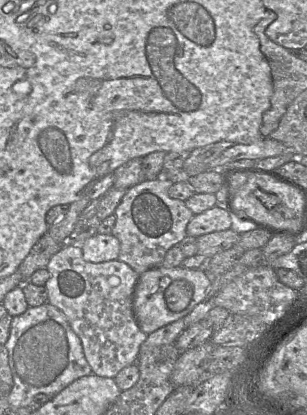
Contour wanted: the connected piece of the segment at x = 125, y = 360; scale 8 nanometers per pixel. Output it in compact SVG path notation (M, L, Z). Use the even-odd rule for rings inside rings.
M71 243L64 244L64 247L51 257L46 268L50 273L50 277L44 286L47 290L48 295L47 302L60 309L68 318L73 331L81 340L84 355L92 369L93 374L102 377L114 378L123 368L136 363L139 356L140 346L147 337L147 334L145 334L140 329L133 312L133 296L138 282L139 274L137 274L136 271L133 270L128 264L121 262L119 259L101 263L92 263L85 261L83 258L81 245Z

